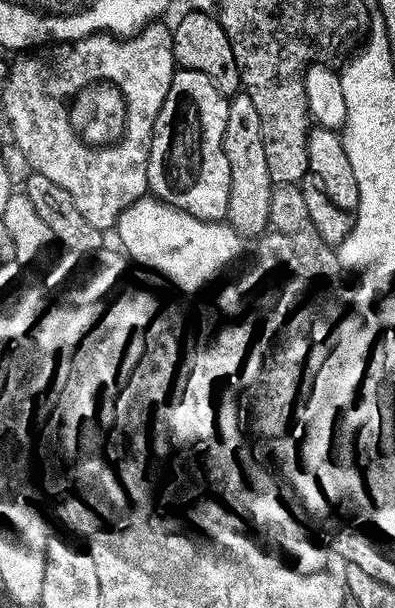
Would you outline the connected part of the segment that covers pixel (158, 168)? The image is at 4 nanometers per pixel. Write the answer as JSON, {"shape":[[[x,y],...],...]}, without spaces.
{"shape":[[[177,68],[152,132],[148,156],[148,187],[151,196],[203,221],[224,221],[227,218],[230,203],[230,159],[226,159],[224,136],[228,103],[229,98],[220,94],[212,79],[202,71]]]}

